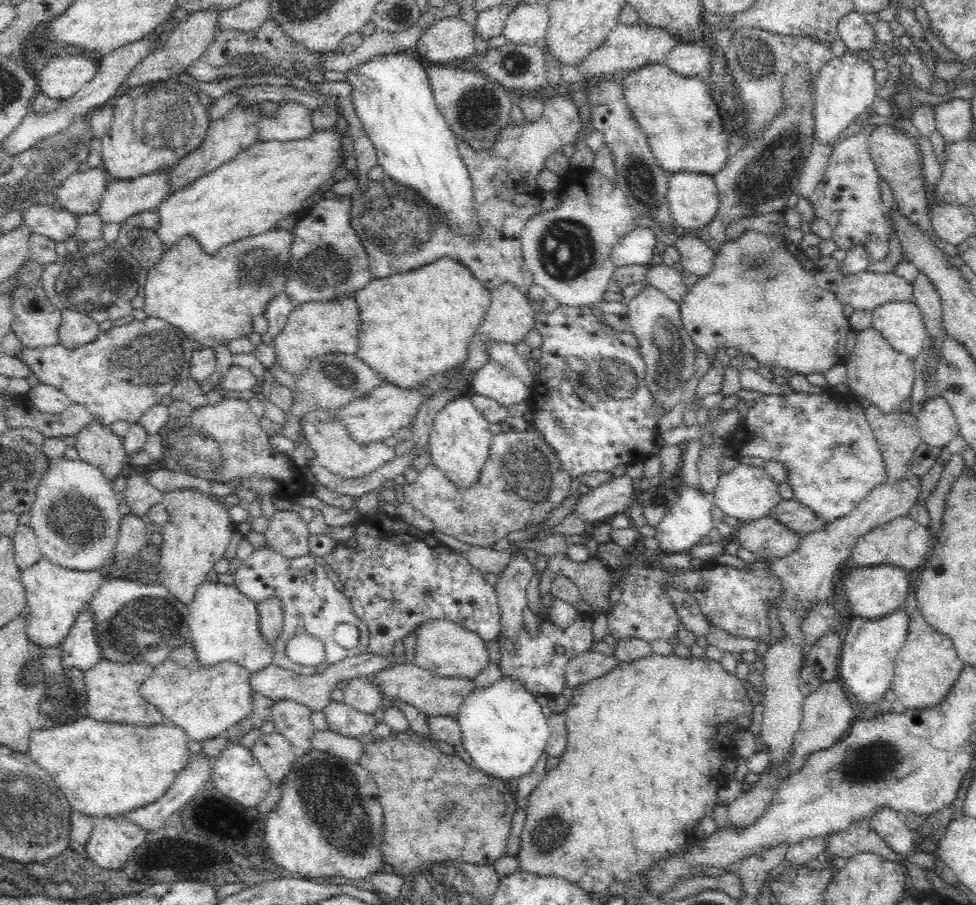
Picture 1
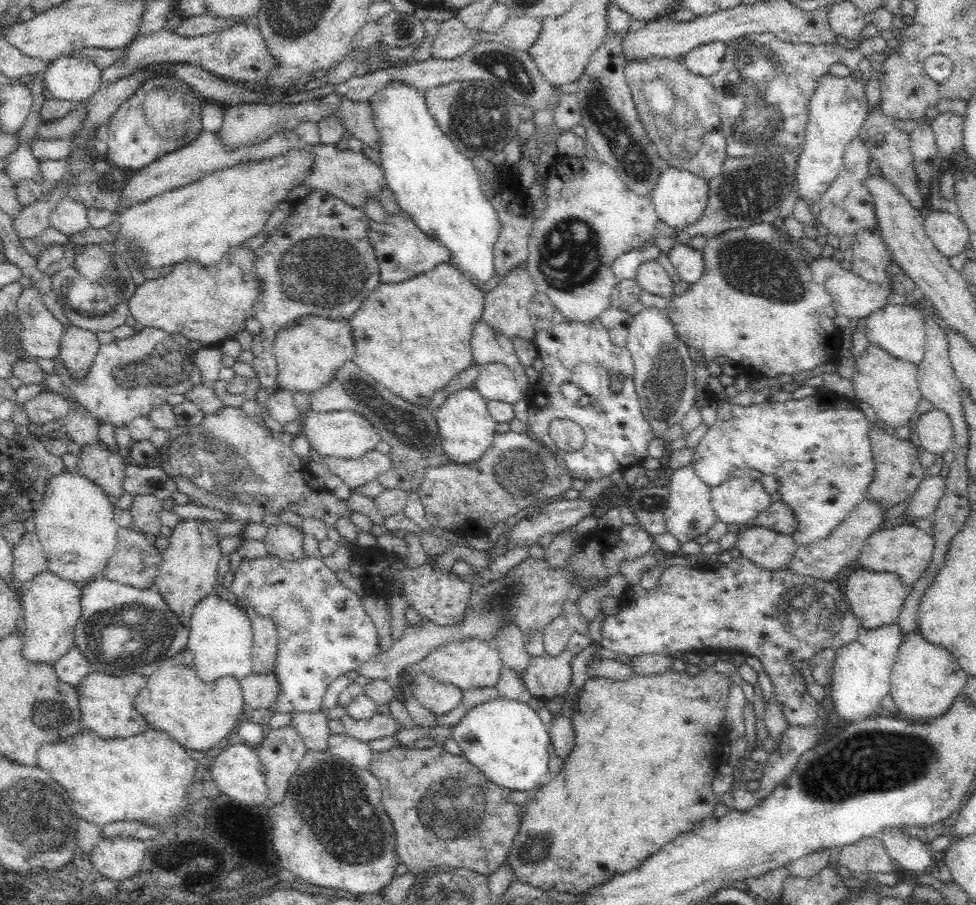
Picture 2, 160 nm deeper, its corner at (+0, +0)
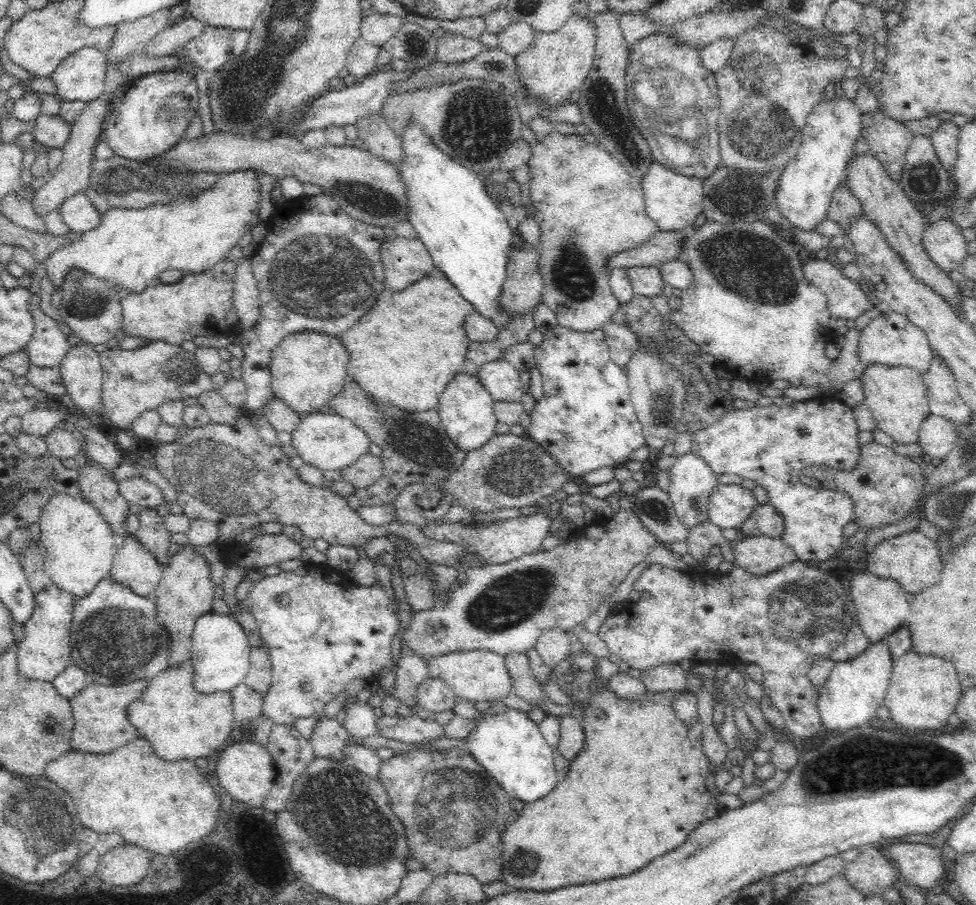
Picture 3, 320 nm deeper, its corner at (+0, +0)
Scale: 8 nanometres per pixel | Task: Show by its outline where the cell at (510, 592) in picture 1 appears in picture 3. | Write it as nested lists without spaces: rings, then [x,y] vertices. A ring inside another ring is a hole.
[[[510,652],[509,656],[505,657],[505,664],[512,677],[511,696],[522,698],[533,708],[540,708],[545,693],[532,673],[527,653]]]

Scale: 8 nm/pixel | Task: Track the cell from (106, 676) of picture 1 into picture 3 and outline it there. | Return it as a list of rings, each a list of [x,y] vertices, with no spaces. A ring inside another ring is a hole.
[[[147,679],[112,686],[88,682],[86,688],[82,688],[78,694],[69,699],[74,717],[70,750],[88,754],[108,754],[138,738],[137,728],[128,720],[127,708],[142,696],[148,684]]]

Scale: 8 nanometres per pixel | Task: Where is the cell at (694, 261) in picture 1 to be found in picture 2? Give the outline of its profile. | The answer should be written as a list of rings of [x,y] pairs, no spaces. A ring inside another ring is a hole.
[[[688,242],[676,244],[667,252],[667,258],[678,276],[690,285],[696,282],[704,272],[703,252],[692,249]]]

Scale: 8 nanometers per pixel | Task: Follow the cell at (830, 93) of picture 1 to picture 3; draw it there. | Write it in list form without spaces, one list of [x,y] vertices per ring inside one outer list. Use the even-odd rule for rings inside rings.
[[[837,98],[825,100],[812,110],[803,129],[802,144],[787,166],[781,171],[776,188],[775,203],[785,219],[780,230],[787,235],[789,228],[813,230],[826,219],[828,204],[836,188],[846,180],[849,158],[854,154],[854,144],[862,130],[862,116],[854,100]]]

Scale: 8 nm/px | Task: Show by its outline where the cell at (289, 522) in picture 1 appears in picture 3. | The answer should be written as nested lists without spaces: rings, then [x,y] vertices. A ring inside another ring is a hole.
[[[284,534],[256,536],[250,542],[219,545],[221,558],[226,566],[243,566],[247,572],[258,571],[282,562],[298,559],[302,546]]]

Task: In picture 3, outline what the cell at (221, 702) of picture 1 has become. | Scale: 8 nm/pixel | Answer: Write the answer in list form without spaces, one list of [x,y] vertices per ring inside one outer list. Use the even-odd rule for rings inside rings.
[[[192,660],[182,662],[178,666],[169,666],[149,680],[149,684],[142,696],[132,702],[127,708],[127,717],[132,726],[137,728],[140,737],[144,737],[151,744],[153,753],[166,762],[178,760],[196,760],[217,755],[221,748],[228,743],[228,736],[234,726],[233,704],[231,691],[200,694],[193,685],[194,666]]]

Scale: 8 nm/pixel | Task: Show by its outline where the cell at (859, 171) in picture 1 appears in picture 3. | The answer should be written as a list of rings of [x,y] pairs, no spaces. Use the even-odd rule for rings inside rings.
[[[844,180],[841,186],[834,190],[833,198],[828,204],[826,218],[840,224],[842,229],[844,229],[844,234],[847,235],[851,218],[862,214],[861,202],[848,189],[848,180]]]

